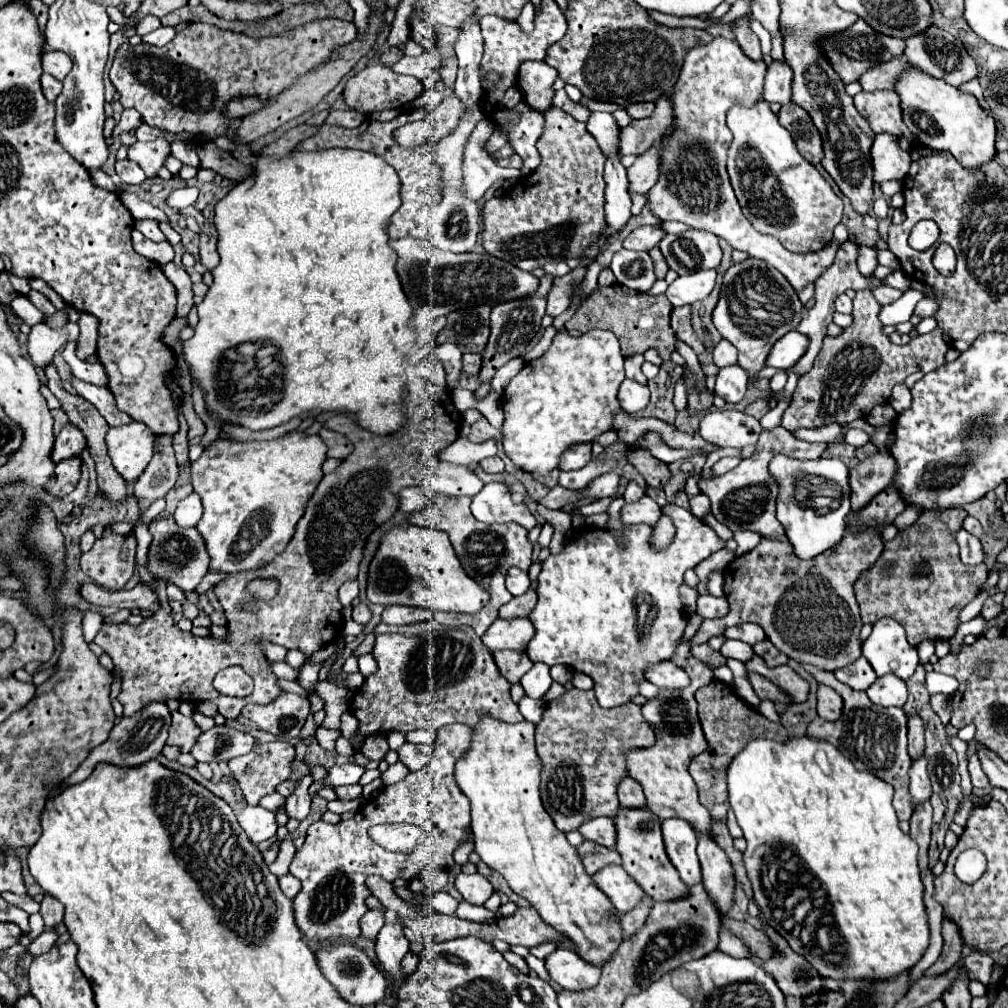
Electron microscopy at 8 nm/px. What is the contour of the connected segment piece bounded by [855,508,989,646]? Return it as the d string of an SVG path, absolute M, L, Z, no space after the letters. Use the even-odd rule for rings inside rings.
M957 508L927 510L919 514L915 524L885 542L883 554L855 582L863 624L889 616L905 628L911 646L919 646L923 640L951 640L955 636L959 610L977 596L979 586L989 574L985 564L967 566L959 560L953 532L961 528L965 516L967 512Z

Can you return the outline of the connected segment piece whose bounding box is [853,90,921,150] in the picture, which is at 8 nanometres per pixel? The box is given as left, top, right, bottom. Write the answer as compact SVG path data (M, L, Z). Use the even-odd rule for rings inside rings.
M879 90L879 92L859 92L855 98L857 110L867 116L871 130L887 132L897 138L905 138L911 142L915 150L921 150L919 142L913 142L913 134L903 122L903 110L899 104L899 94L889 92L889 90Z

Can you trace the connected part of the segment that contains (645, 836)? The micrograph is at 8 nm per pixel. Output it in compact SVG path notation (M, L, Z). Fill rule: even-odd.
M619 808L613 822L615 822L615 830L617 830L615 850L621 854L621 860L623 860L621 866L625 868L625 872L655 902L681 898L681 894L685 894L689 890L689 886L685 886L681 882L675 866L671 866L671 860L667 858L663 838L661 838L661 820L655 814L651 814L649 808Z

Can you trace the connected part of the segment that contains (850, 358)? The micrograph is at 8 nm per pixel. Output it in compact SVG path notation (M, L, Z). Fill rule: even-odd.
M871 290L857 292L857 296L853 300L855 322L849 328L845 328L845 332L841 336L837 336L837 338L827 336L823 340L823 348L821 348L819 356L815 358L813 368L799 378L797 388L793 392L793 402L783 412L783 418L781 418L783 428L793 432L793 430L799 430L799 428L815 428L815 426L825 426L825 424L831 424L831 422L853 422L857 418L867 416L877 404L887 404L893 386L901 384L909 374L913 374L913 372L929 374L935 368L945 364L945 352L949 350L949 346L943 340L939 327L928 334L918 335L907 346L897 346L897 344L891 344L885 334L881 334L881 322L877 318L879 308L881 306L873 298Z

